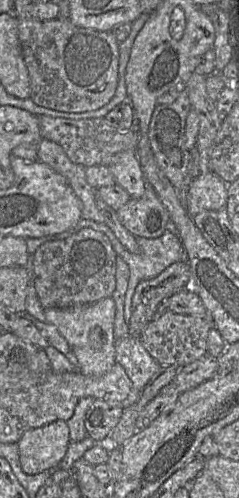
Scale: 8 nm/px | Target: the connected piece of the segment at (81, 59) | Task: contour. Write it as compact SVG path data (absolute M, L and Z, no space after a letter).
M68 18L39 21L18 19L18 38L30 80L30 98L41 107L83 113L105 106L118 85L119 43L111 31L96 31L74 25Z

